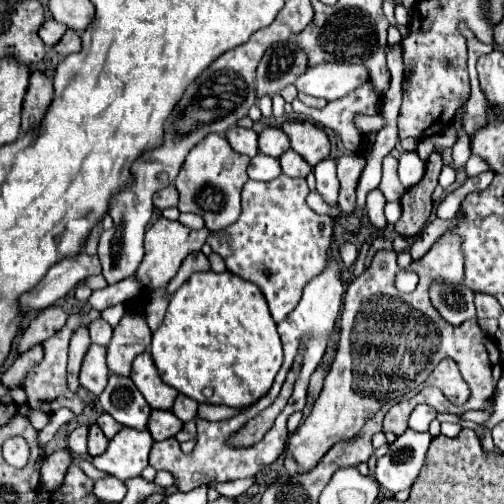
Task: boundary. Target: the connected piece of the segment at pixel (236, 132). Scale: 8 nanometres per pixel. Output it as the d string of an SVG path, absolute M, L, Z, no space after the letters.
M232 126L232 128L228 128L226 138L236 152L246 154L250 158L258 154L258 134L254 130L248 130L242 126Z

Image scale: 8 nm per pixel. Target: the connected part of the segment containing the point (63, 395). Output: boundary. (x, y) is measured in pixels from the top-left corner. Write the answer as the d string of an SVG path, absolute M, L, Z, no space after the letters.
M76 306L70 316L68 316L68 322L62 330L58 330L52 338L48 338L44 342L44 360L32 368L32 372L28 374L28 378L24 380L24 390L28 394L28 406L32 410L42 410L42 412L48 412L48 414L54 414L58 408L66 406L70 408L74 414L80 414L82 408L84 408L84 402L68 390L66 386L66 362L68 362L68 344L70 344L70 338L74 334L76 328L80 326L90 326L96 318L100 318L100 314L96 310L90 310L88 314L78 314L80 312L80 306Z

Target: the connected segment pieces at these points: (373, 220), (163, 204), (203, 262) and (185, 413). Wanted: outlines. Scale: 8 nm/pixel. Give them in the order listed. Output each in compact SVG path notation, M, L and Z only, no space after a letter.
M378 188L372 190L366 198L366 214L372 226L386 226L386 218L384 218L384 206L386 199L382 196L382 192Z
M170 184L168 188L160 190L156 196L154 196L154 206L158 210L164 210L164 208L170 208L170 206L176 206L178 204L178 190L174 184Z
M200 250L200 252L190 252L190 254L186 256L186 260L182 262L178 274L170 280L170 284L168 284L168 288L166 288L168 294L174 294L174 292L190 278L192 272L202 272L202 270L210 270L208 256L206 256L202 250Z
M178 394L176 396L176 402L172 406L172 412L182 420L182 422L190 422L194 416L196 416L196 410L198 410L198 402L184 396L184 394Z

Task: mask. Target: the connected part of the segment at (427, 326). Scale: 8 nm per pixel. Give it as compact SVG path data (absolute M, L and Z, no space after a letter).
M446 232L436 240L430 252L420 260L414 260L410 268L420 276L420 282L412 294L402 294L394 286L394 276L398 274L396 252L380 250L370 266L348 286L340 318L340 344L336 358L310 416L288 440L288 452L296 460L300 474L316 468L336 442L354 438L382 408L384 398L390 398L390 394L404 396L406 392L416 390L442 358L454 358L464 380L470 384L471 394L468 402L460 406L460 414L482 410L494 398L496 382L502 374L498 346L480 330L476 320L452 326L430 302L432 282L440 280L456 284L464 280L460 238Z

